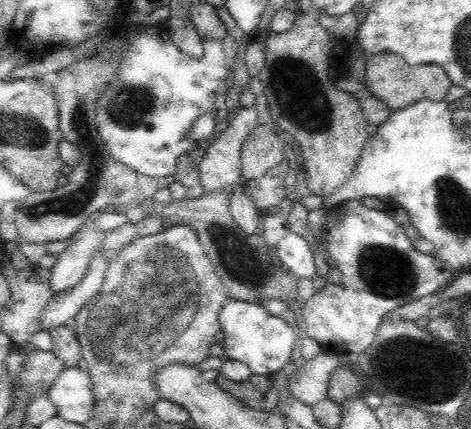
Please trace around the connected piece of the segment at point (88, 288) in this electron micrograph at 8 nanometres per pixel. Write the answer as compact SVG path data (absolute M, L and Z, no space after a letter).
M100 250L96 251L90 257L86 277L70 291L55 293L38 315L42 330L49 330L74 321L83 305L100 292L105 281L108 262Z

